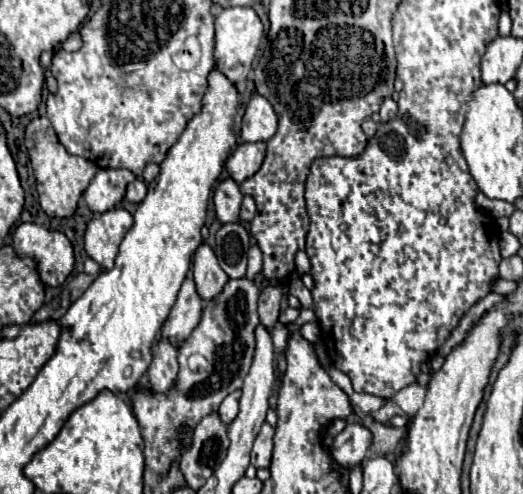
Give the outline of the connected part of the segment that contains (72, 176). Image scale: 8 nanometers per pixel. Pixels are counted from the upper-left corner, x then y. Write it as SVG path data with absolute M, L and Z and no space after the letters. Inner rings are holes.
M38 116L38 118L28 122L24 142L26 142L28 158L30 158L30 164L32 164L32 170L34 170L36 192L38 192L38 200L40 200L42 210L50 218L68 218L68 216L72 216L76 206L78 206L80 196L84 194L90 180L98 172L98 166L92 164L86 158L68 154L66 148L60 144L60 140L58 140L58 136L52 128L52 122L46 116Z

